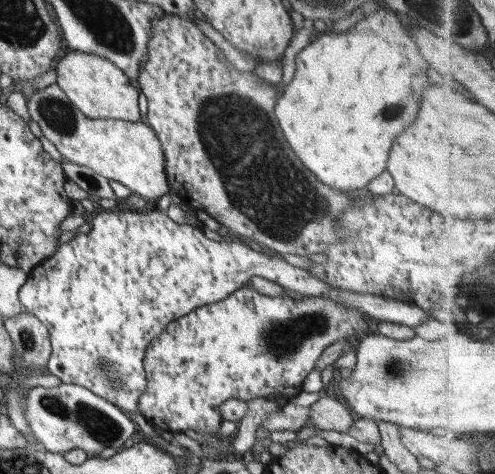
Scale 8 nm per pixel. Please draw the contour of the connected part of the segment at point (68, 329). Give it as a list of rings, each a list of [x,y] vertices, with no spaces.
[[[135,210],[130,212],[119,212],[118,214],[117,212],[111,211],[95,216],[90,226],[81,230],[73,240],[58,246],[57,251],[51,257],[35,266],[33,270],[30,270],[29,276],[19,289],[18,299],[26,312],[31,313],[31,315],[39,319],[47,328],[52,346],[47,368],[48,373],[58,376],[62,383],[76,384],[77,386],[83,386],[83,388],[91,390],[91,392],[94,392],[97,396],[104,398],[107,402],[111,402],[111,404],[114,404],[121,410],[125,410],[125,412],[139,413],[138,398],[146,389],[147,380],[144,369],[144,356],[146,355],[146,350],[148,349],[150,342],[154,338],[160,336],[160,334],[167,329],[169,323],[191,313],[191,310],[195,310],[200,306],[213,304],[227,298],[230,294],[239,290],[239,288],[245,287],[245,284],[250,282],[253,277],[261,277],[270,280],[271,282],[280,284],[282,287],[289,288],[289,290],[300,292],[303,296],[324,296],[324,298],[330,298],[330,300],[334,300],[334,302],[338,302],[338,304],[342,304],[343,306],[358,308],[367,318],[372,317],[379,319],[380,321],[408,326],[413,330],[415,330],[417,326],[428,322],[429,318],[432,316],[430,312],[425,311],[421,307],[403,302],[399,299],[381,296],[379,294],[374,295],[373,293],[356,293],[351,292],[350,290],[336,289],[326,282],[315,278],[309,271],[291,266],[289,262],[286,262],[282,258],[271,258],[271,256],[266,256],[263,253],[255,252],[255,250],[252,250],[249,246],[242,244],[241,242],[225,242],[224,240],[215,242],[215,240],[206,238],[205,235],[203,235],[203,230],[197,227],[191,227],[190,225],[177,224],[177,222],[174,222],[165,214]]]

